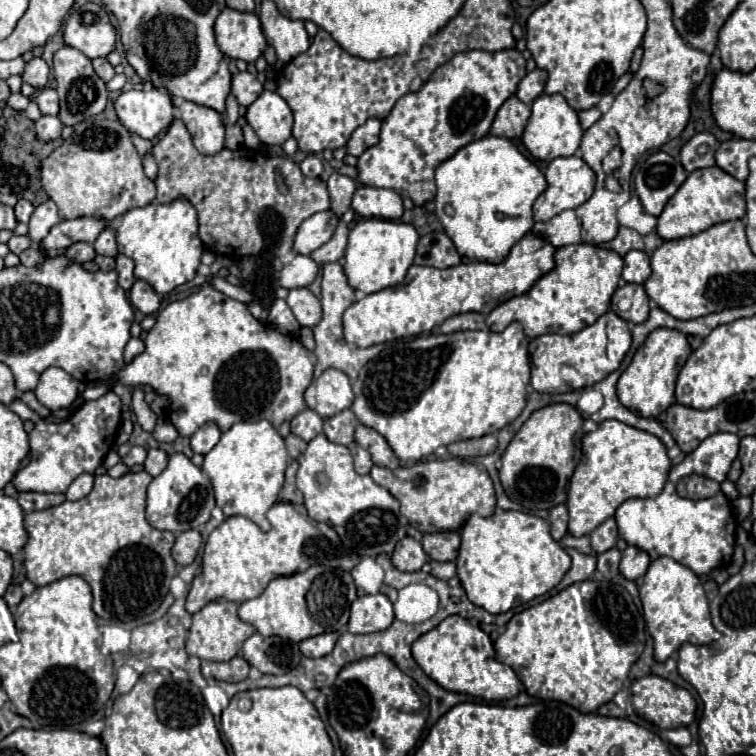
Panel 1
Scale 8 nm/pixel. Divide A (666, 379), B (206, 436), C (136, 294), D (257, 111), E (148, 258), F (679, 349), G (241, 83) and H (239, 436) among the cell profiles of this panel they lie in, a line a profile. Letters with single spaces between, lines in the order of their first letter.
A F
B
C
D
E
G
H

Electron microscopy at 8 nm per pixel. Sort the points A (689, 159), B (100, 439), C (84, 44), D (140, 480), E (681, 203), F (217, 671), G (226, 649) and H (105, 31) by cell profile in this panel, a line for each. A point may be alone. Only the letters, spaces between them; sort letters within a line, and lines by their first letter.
A
B
C H
D
E
F
G

